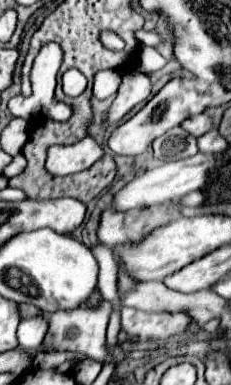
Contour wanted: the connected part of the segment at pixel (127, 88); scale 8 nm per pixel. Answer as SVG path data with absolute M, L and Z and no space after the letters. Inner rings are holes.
M134 71L134 73L126 73L122 79L122 85L118 89L118 95L108 111L108 121L116 123L120 121L130 109L134 109L138 103L146 101L150 95L152 87L150 87L150 79L148 75Z

